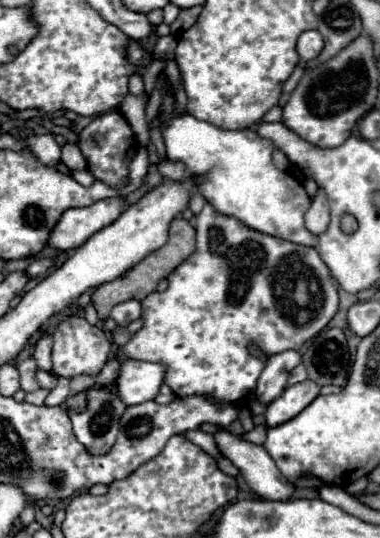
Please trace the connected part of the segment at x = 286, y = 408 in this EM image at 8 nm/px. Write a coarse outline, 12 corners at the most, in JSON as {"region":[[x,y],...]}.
{"region":[[311,380],[287,386],[265,410],[267,426],[289,422],[317,396]]}

